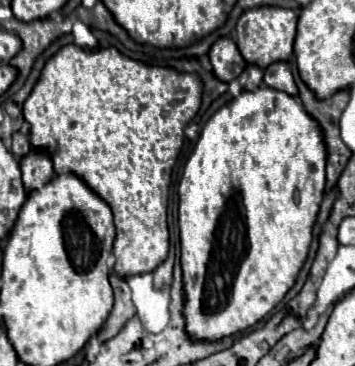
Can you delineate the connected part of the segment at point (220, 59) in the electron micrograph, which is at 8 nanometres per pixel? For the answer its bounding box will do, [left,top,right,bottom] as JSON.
[208,39,246,83]

